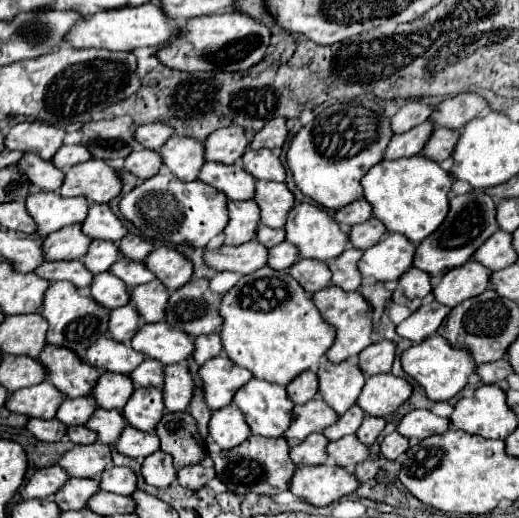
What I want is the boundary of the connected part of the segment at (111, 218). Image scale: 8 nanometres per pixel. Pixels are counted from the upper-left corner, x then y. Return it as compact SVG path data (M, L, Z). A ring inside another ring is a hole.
M92 204L88 218L82 222L82 232L88 238L120 242L126 236L126 226L120 218L108 208L108 204Z

